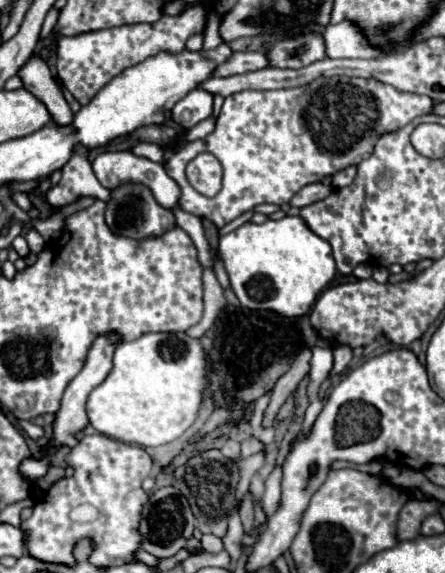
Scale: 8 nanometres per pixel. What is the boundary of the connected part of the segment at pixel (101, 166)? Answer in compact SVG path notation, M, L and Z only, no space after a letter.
M102 151L94 161L92 161L92 169L96 179L106 187L106 189L116 189L124 183L144 183L146 187L150 187L154 199L166 207L166 209L174 209L178 203L176 199L180 197L180 189L176 187L176 181L168 177L168 173L164 171L164 167L160 163L154 163L150 159L144 157L136 157L130 151Z

